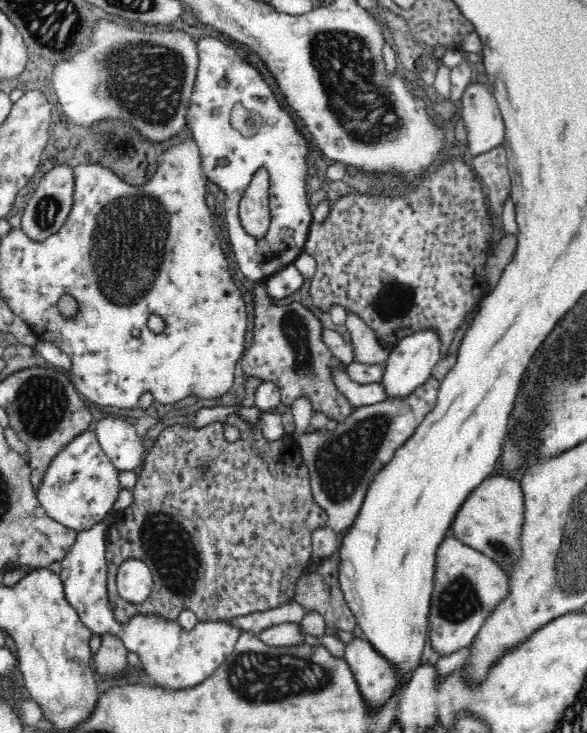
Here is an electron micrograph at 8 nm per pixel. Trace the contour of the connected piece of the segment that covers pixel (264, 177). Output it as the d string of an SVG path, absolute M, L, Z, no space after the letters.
M261 168L254 174L244 191L239 209L246 232L254 238L264 238L271 223L271 184L266 169Z

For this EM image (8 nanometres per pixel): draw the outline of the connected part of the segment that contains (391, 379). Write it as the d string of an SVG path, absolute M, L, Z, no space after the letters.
M418 332L412 336L404 337L398 345L389 350L382 378L378 382L384 401L407 400L416 389L432 378L430 374L432 374L438 360L440 360L440 343L436 338L436 333Z

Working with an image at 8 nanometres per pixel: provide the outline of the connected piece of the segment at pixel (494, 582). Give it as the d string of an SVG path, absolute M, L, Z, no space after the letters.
M446 538L439 546L438 570L432 597L429 623L435 650L450 655L470 645L483 628L487 618L511 598L511 577L507 569L488 555L462 543L458 538Z

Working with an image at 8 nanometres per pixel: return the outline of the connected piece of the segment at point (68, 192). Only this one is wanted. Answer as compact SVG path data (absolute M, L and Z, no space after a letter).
M68 165L54 167L41 178L38 187L33 189L21 218L21 228L30 238L42 242L63 227L72 206L72 170Z

